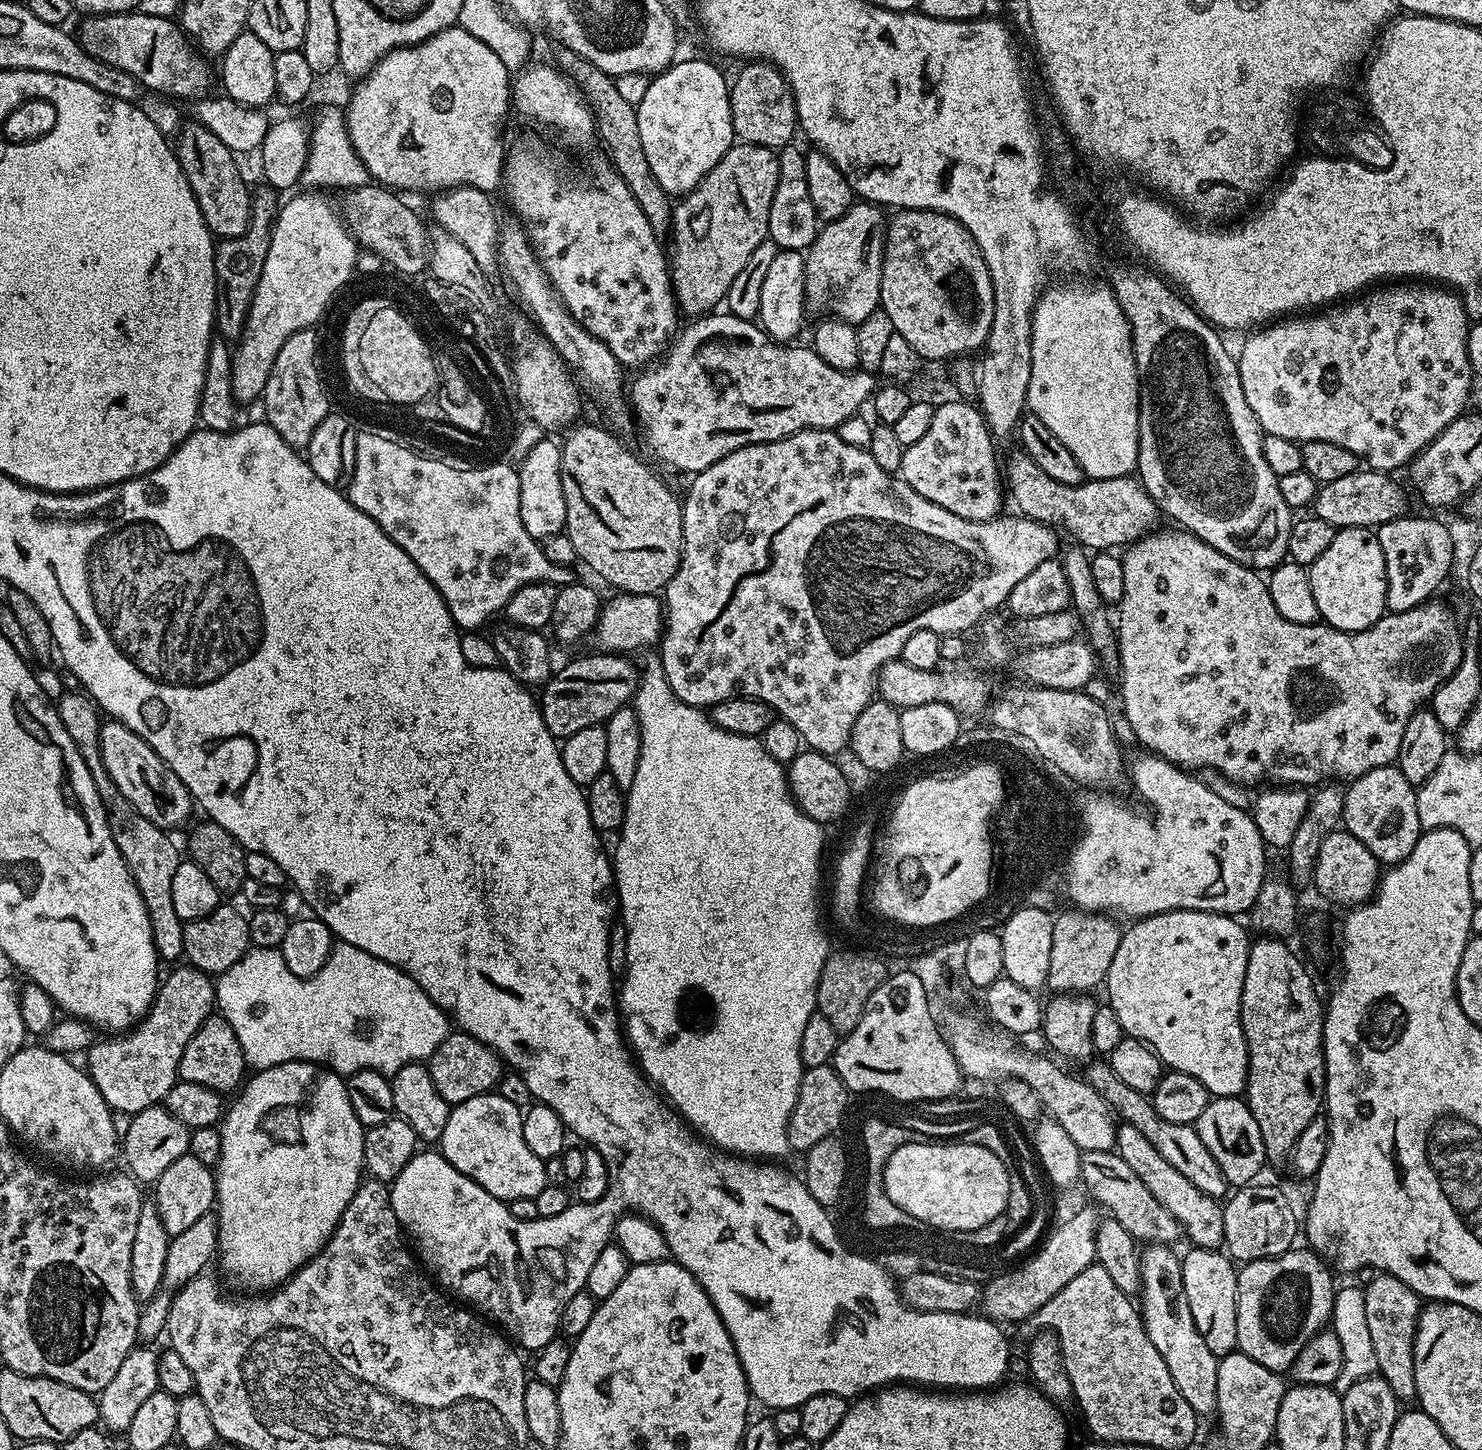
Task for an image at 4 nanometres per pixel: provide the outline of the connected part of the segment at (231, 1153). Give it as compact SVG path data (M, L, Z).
M305 1060L286 1062L278 1066L259 1069L247 1077L246 1083L239 1089L236 1101L227 1105L219 1125L222 1138L222 1154L214 1166L216 1174L216 1202L214 1215L218 1228L218 1264L225 1268L234 1279L238 1280L246 1290L275 1290L285 1284L292 1275L306 1262L313 1260L326 1246L326 1242L334 1234L340 1224L346 1206L350 1206L350 1198L354 1198L360 1189L364 1167L364 1125L358 1122L358 1114L354 1114L354 1106L350 1106L350 1094L345 1077L339 1076L331 1068L311 1064Z

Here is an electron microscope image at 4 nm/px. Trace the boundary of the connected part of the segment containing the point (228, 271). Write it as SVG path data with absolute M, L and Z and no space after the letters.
M261 186L251 193L252 217L244 235L232 239L221 239L214 254L216 275L216 326L215 331L229 342L239 341L244 333L250 302L254 290L258 290L258 278L262 278L262 266L266 266L266 254L270 250L272 226L278 211L278 192L275 188Z

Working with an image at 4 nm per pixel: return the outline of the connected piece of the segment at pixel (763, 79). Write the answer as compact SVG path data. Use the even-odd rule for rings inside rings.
M748 62L730 84L728 101L732 131L737 141L779 150L793 143L798 132L796 103L790 86L778 68L767 62Z

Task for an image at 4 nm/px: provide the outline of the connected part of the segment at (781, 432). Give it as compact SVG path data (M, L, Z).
M720 310L715 314L705 314L699 318L693 319L691 321L692 325L689 326L688 329L681 331L679 335L675 337L671 341L670 347L657 359L655 362L647 365L643 370L637 371L635 373L636 381L631 381L630 384L630 408L634 413L634 420L636 416L636 420L638 423L644 427L644 440L648 443L648 448L653 452L654 455L657 456L658 459L661 460L664 464L669 464L672 468L677 468L680 472L688 472L687 474L695 474L701 472L702 470L706 470L706 466L714 466L714 462L718 462L722 458L726 458L726 454L730 454L734 450L742 450L742 446L750 446L751 444L761 444L762 442L770 442L771 440L781 440L782 438L786 438L790 434L794 434L795 432L800 432L803 428L826 428L829 430L839 429L841 426L839 424L844 424L848 419L851 418L852 415L855 414L856 411L859 410L860 407L867 405L869 401L871 401L874 393L877 391L878 383L876 384L877 377L873 375L871 372L865 372L863 370L857 370L854 372L843 372L842 370L834 370L834 366L830 366L826 362L822 362L822 358L818 358L818 354L811 348L792 348L796 346L789 346L784 342L777 342L772 339L771 336L768 335L767 332L764 331L763 328L760 327L759 323L743 320L742 318L738 318L737 316L729 314L727 311Z

